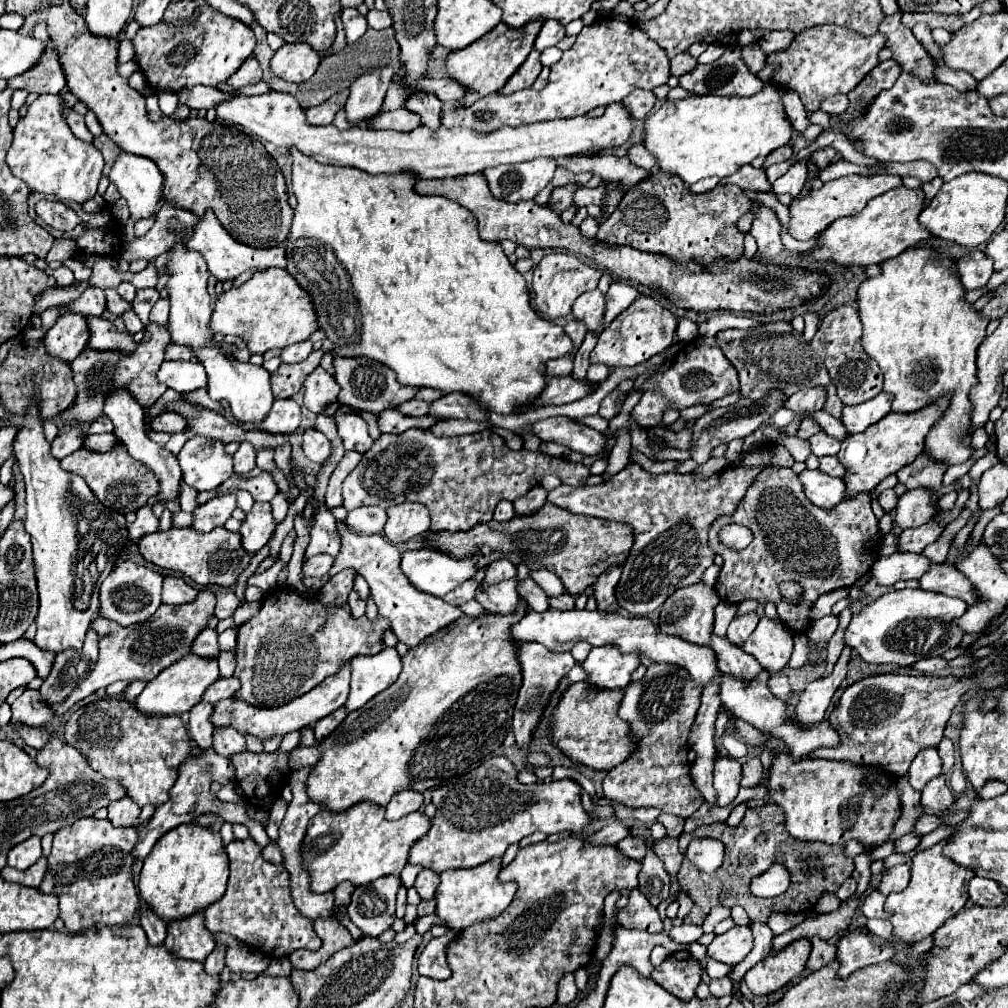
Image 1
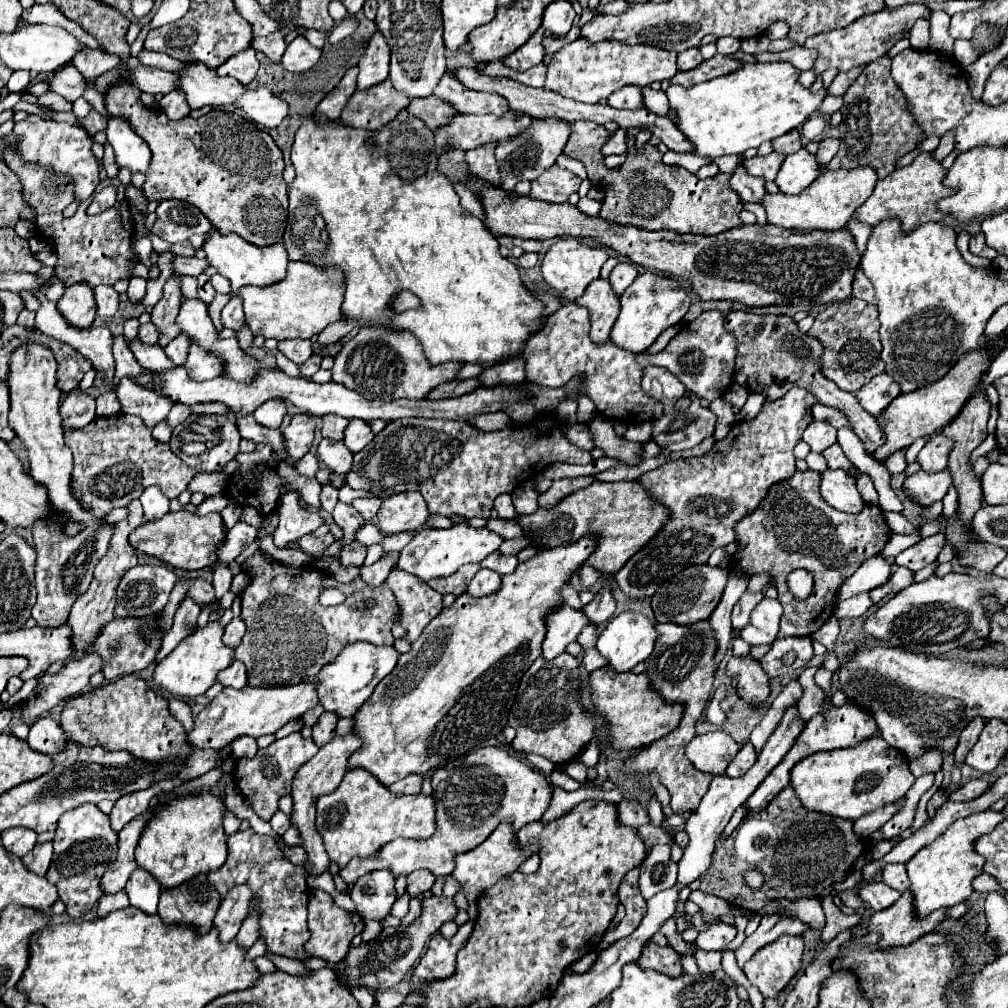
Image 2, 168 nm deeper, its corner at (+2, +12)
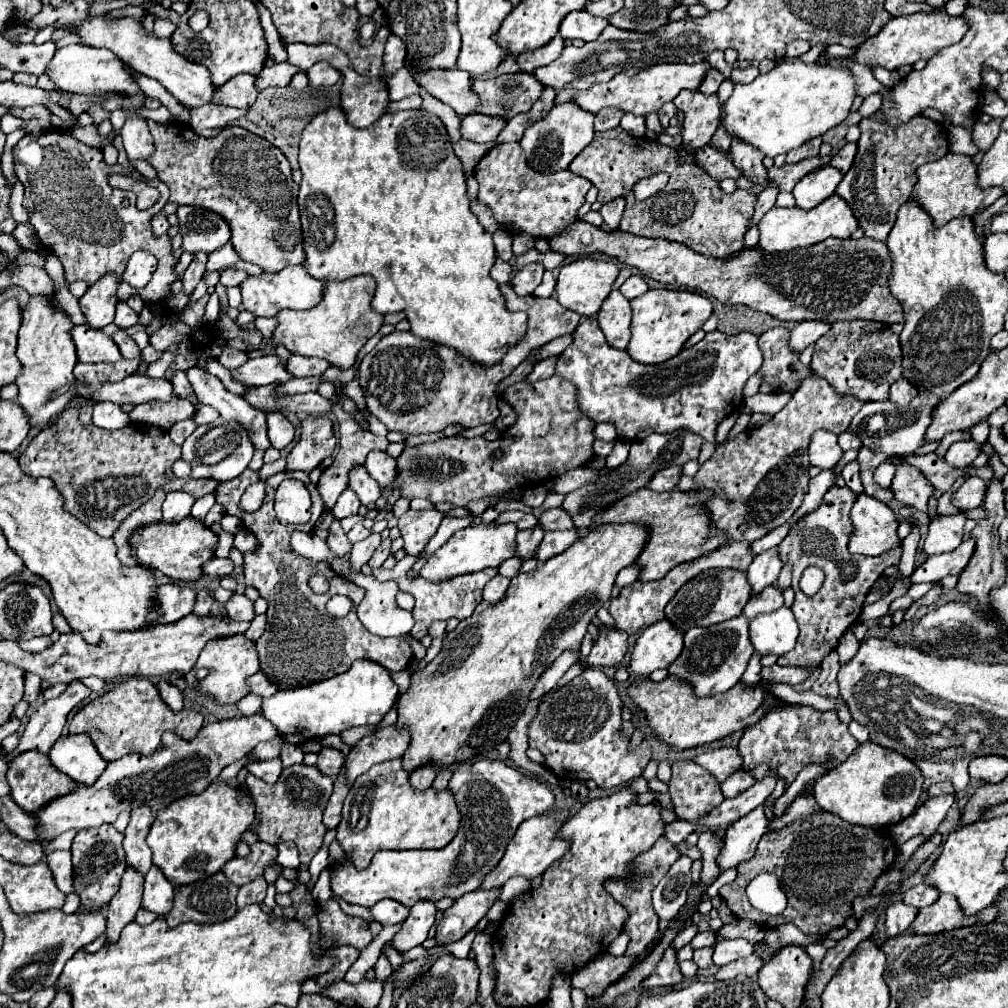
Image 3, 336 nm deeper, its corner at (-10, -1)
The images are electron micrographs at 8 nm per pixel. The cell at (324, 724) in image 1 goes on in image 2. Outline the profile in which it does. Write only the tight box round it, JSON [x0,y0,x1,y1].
[312,711,340,747]

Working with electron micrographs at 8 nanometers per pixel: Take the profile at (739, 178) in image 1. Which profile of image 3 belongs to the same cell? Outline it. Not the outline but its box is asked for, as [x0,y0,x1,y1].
[768,154,832,192]

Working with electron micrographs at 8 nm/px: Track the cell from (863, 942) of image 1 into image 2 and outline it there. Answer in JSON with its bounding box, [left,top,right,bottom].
[866,893,944,949]

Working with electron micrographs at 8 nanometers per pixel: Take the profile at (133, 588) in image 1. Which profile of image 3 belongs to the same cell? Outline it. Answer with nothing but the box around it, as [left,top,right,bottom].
[158,584,196,624]

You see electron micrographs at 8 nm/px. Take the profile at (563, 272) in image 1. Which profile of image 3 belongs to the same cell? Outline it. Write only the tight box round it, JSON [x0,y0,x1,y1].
[556,258,618,318]

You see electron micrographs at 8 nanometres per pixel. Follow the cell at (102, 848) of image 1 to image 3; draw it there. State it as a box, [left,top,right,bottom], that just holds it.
[72,824,126,912]

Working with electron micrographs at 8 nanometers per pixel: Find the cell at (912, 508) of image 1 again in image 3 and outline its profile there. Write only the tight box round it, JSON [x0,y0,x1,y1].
[954,476,986,510]

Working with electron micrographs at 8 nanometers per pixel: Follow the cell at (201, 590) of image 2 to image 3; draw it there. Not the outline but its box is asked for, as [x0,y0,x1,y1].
[226,594,254,620]

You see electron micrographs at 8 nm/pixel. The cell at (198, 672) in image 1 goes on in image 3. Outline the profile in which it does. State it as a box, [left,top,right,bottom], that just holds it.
[184,634,260,704]

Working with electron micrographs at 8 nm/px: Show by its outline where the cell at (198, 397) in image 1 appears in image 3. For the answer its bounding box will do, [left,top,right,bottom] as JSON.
[172,372,196,400]

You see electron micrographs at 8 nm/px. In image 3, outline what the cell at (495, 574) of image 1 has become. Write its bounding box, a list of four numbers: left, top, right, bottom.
[536,528,578,562]

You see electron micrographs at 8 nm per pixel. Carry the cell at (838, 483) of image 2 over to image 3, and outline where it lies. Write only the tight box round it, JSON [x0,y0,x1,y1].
[848,494,902,556]

